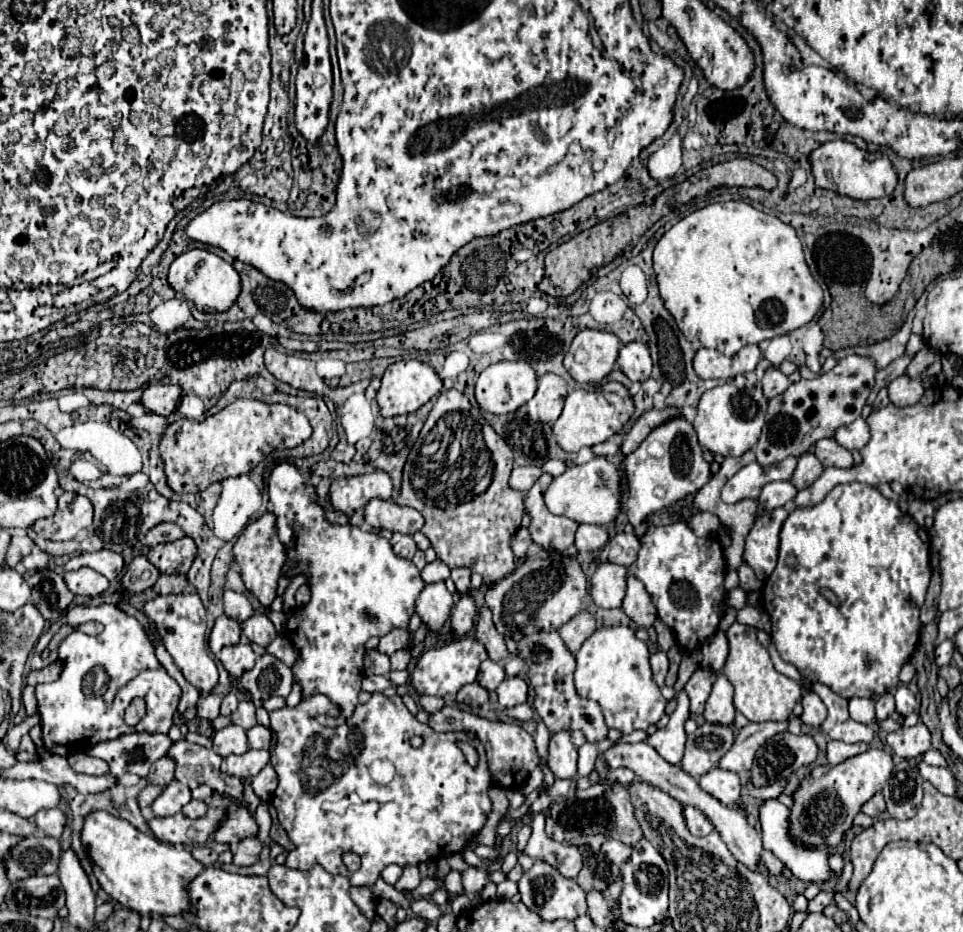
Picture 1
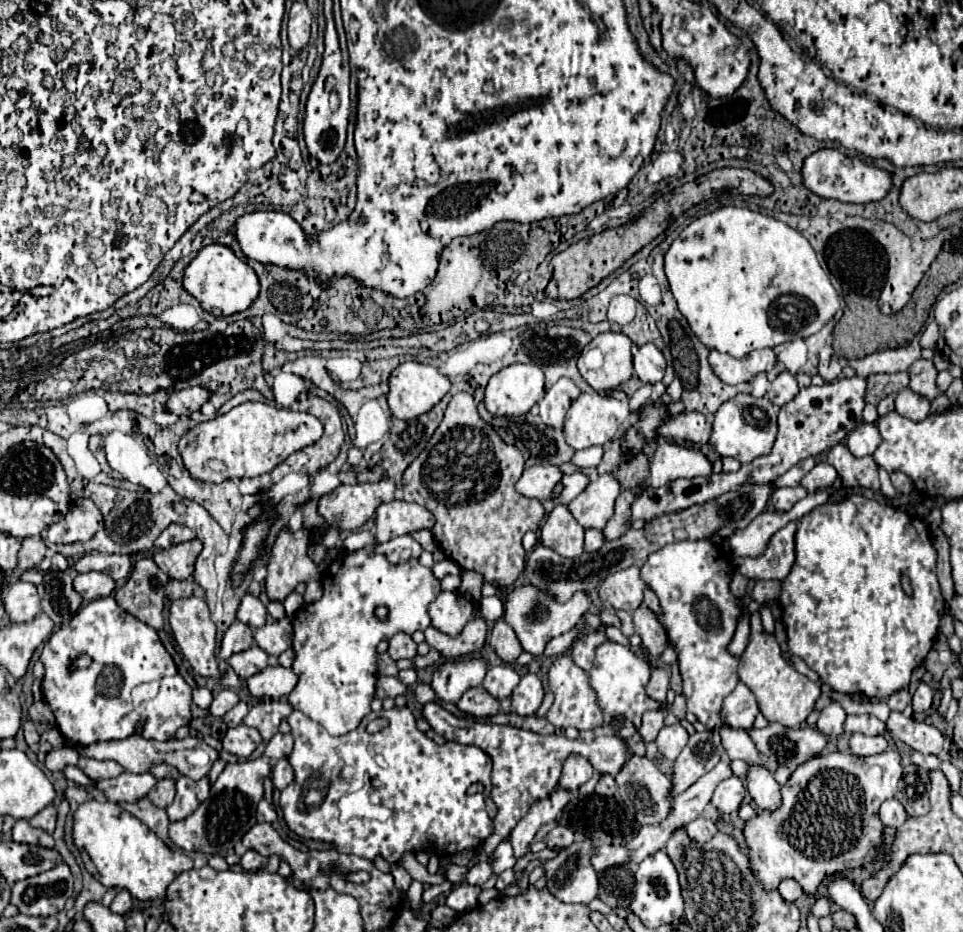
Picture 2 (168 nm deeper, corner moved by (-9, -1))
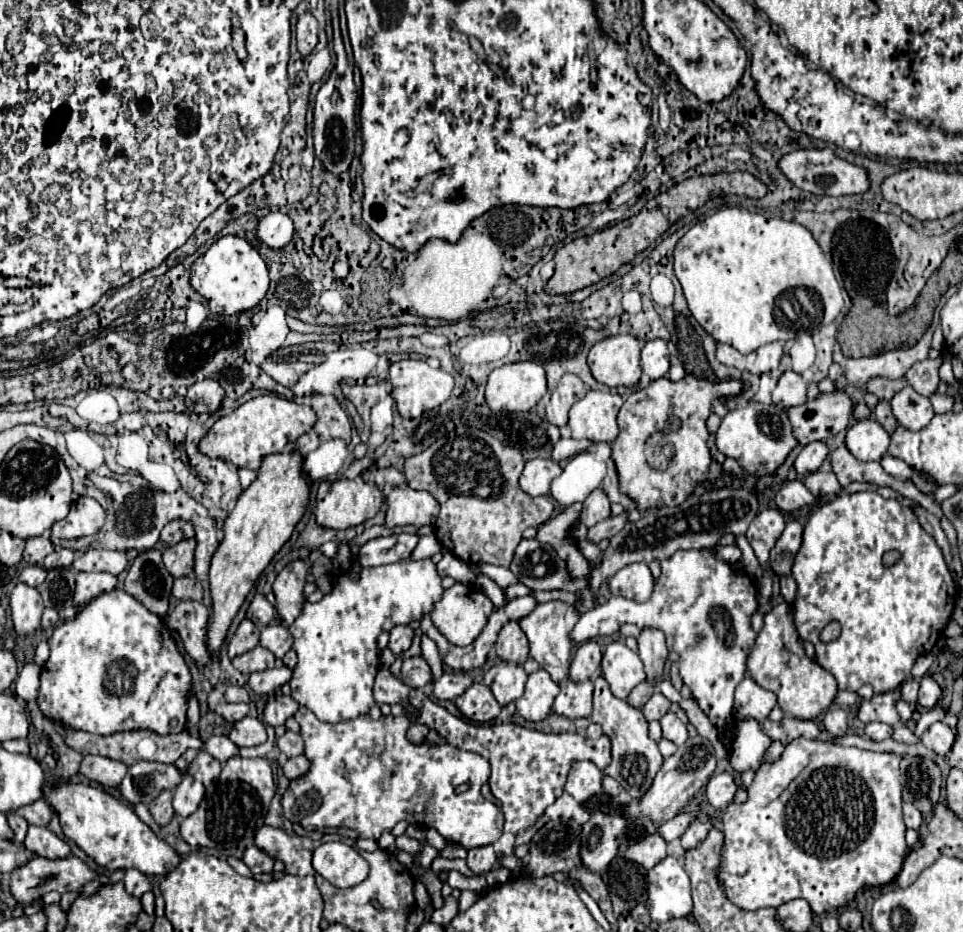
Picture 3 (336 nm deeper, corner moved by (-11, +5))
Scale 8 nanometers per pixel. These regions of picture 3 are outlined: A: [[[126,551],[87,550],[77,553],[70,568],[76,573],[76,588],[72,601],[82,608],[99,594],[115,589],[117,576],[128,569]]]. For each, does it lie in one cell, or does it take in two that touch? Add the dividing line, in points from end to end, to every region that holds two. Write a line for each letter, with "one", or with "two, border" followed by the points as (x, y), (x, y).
A: two, border (76, 573), (78, 571), (91, 570), (106, 571), (116, 577)

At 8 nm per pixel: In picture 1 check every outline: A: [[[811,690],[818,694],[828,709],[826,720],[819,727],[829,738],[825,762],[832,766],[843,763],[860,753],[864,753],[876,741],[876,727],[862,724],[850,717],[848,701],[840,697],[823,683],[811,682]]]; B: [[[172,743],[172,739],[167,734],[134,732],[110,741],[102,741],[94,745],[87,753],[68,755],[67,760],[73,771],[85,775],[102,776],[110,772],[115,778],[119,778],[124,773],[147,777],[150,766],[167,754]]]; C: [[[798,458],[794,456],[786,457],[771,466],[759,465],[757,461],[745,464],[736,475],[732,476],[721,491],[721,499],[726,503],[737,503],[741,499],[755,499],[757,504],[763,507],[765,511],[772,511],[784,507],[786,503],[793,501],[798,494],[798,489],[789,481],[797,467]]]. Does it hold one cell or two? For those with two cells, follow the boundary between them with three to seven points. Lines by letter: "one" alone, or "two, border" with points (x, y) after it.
A: two, border (829, 740), (863, 741), (870, 746)
B: two, border (86, 753), (101, 758), (108, 765), (109, 771)
C: two, border (788, 480), (768, 482), (761, 489), (757, 499)

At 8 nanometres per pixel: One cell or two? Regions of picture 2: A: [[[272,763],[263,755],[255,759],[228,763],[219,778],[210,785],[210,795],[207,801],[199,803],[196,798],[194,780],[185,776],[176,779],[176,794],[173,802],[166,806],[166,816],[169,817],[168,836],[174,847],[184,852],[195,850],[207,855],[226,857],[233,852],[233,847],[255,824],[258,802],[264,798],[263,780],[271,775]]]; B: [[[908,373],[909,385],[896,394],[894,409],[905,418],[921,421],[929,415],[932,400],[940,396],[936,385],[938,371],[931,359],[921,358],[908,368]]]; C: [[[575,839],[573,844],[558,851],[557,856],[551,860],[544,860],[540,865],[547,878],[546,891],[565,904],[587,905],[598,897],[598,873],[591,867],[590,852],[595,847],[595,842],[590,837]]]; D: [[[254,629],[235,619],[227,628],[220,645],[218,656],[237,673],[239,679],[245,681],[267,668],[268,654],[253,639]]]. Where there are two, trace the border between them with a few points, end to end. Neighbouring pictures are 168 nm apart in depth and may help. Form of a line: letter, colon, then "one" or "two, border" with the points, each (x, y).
A: two, border (200, 803), (182, 819), (170, 822)
B: two, border (907, 387), (926, 396), (931, 401)
C: one
D: two, border (255, 644), (241, 651), (236, 651), (225, 660)

